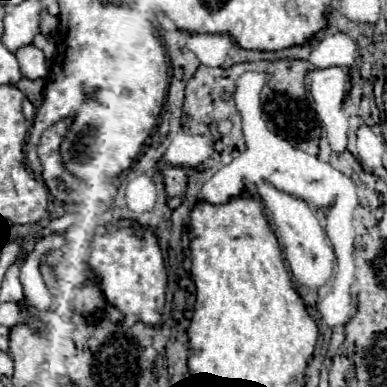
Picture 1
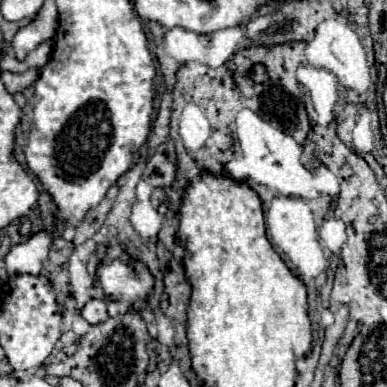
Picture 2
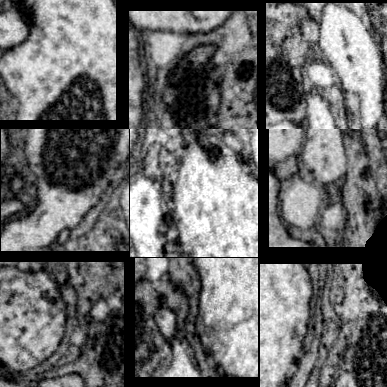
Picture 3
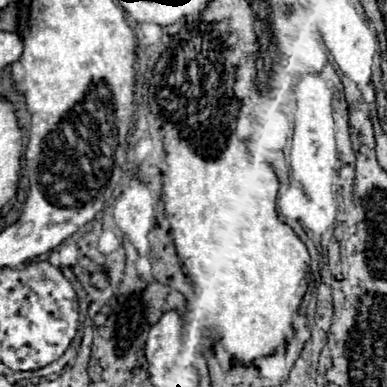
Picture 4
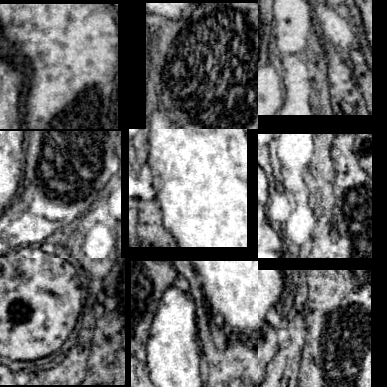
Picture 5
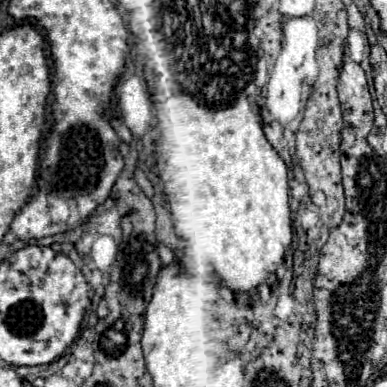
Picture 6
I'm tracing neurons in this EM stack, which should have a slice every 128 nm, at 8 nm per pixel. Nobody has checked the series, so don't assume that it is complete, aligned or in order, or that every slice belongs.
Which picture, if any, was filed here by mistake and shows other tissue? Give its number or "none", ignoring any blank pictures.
none

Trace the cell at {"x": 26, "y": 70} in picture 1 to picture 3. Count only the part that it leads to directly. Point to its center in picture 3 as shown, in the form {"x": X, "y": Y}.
{"x": 8, "y": 30}

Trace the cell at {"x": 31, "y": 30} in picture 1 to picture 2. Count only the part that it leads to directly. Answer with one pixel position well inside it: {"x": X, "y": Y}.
{"x": 30, "y": 0}

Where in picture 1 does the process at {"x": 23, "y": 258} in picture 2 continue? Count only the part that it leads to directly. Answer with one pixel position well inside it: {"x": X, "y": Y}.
{"x": 12, "y": 291}

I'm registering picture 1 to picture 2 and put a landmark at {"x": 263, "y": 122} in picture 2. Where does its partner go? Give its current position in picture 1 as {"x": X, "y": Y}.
{"x": 265, "y": 115}

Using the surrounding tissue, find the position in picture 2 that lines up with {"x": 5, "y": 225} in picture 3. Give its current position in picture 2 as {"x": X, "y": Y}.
{"x": 5, "y": 233}

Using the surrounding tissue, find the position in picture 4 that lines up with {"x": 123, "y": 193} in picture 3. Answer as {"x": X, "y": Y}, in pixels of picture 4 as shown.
{"x": 120, "y": 207}

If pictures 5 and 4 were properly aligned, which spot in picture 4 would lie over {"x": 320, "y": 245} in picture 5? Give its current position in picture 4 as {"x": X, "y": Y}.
{"x": 338, "y": 234}

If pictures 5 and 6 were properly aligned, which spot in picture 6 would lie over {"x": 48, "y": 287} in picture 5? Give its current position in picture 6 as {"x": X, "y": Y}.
{"x": 54, "y": 295}

